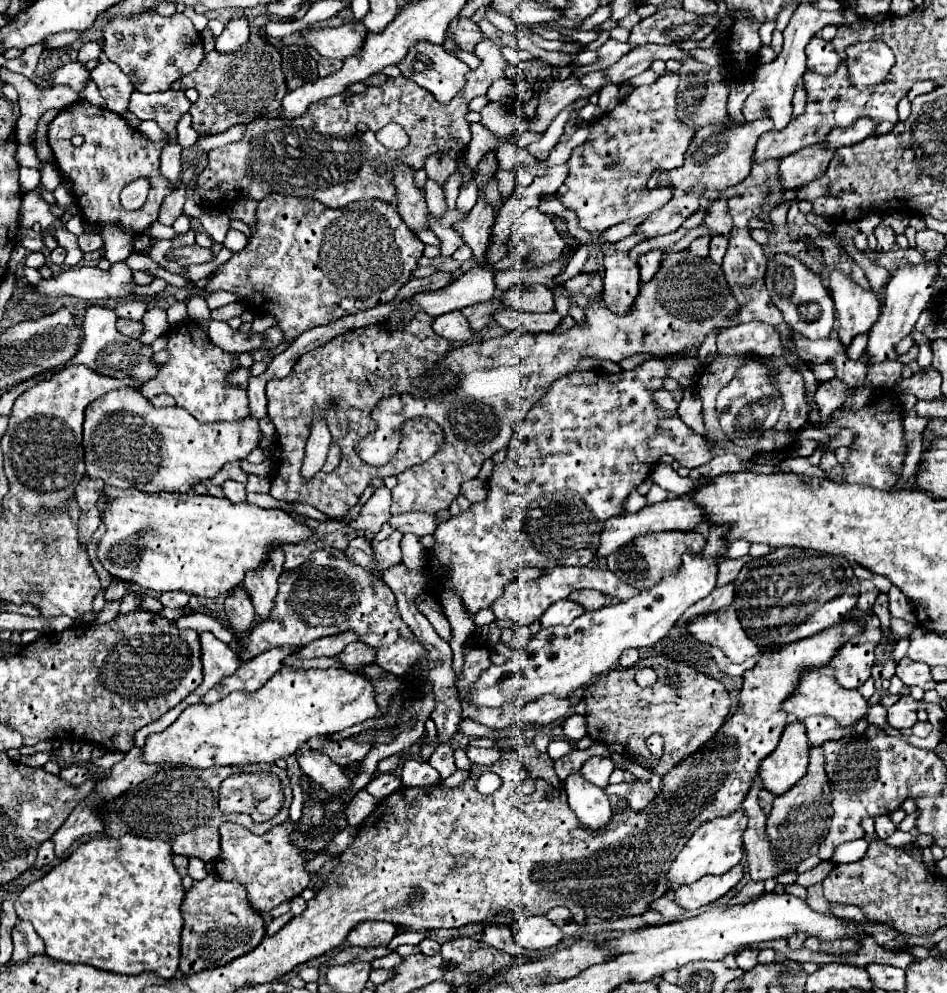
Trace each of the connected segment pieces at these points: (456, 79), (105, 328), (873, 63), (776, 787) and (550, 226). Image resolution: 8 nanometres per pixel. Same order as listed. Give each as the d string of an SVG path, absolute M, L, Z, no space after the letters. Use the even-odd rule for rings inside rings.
M416 42L416 46L408 50L406 58L398 66L404 76L412 78L416 84L432 92L440 104L450 102L456 96L456 92L464 88L464 76L470 70L464 62L448 54L442 46L430 42ZM420 54L426 56L430 64L424 62L426 68L422 72L416 72L412 64L418 60Z
M98 304L86 308L82 330L84 330L84 338L80 344L80 352L74 354L70 364L84 364L94 372L104 374L104 376L112 376L112 378L132 376L132 378L138 378L142 384L156 376L158 366L150 362L150 356L152 356L150 346L142 346L140 340L120 334L116 330L116 314L110 308L98 306Z
M884 42L854 44L846 50L850 80L858 90L878 86L894 62L892 50Z
M792 722L786 726L778 748L762 762L760 778L766 790L780 796L788 792L808 768L810 742L802 722Z
M536 208L526 210L518 218L518 222L516 222L514 230L512 230L508 248L512 250L514 246L518 246L522 242L536 248L536 252L530 256L528 262L538 264L538 266L560 260L562 254L564 254L564 248L566 248L566 242L556 232L552 218L548 214L542 214Z

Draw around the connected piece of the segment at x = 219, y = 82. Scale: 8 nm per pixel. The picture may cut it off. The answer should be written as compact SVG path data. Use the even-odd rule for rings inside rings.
M250 34L250 42L236 50L236 54L216 54L216 50L206 54L202 66L186 76L196 78L196 90L200 94L196 104L190 108L192 128L200 136L212 136L222 134L236 124L248 124L250 120L274 112L288 92L280 64L280 50L260 34Z

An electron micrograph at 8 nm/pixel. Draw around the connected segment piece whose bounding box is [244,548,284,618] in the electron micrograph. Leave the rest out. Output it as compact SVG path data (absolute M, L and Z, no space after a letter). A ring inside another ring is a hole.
M278 548L272 552L272 556L268 556L268 562L264 562L260 570L252 570L252 574L246 574L244 578L244 586L250 592L256 614L264 618L270 614L274 606L274 596L278 592L278 578L284 572L282 564L284 564L284 552L282 548Z

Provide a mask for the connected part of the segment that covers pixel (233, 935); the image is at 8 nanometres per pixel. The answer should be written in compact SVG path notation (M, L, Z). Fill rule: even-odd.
M210 874L204 880L194 880L182 904L182 916L184 930L182 930L180 972L186 976L208 968L224 966L234 958L252 952L266 936L264 918L260 912L248 906L244 886L240 886L240 882L222 880L216 874Z

